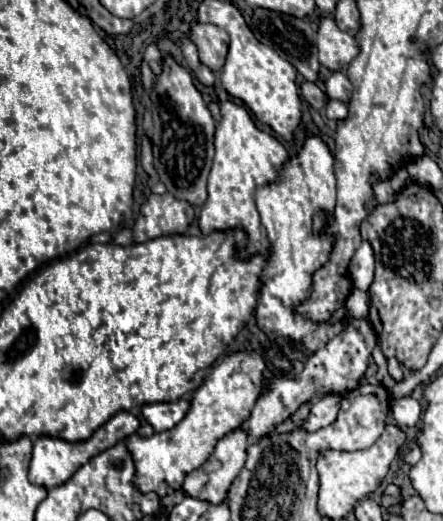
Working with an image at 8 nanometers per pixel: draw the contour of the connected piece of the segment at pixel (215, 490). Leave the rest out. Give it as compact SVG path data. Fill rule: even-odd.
M239 427L237 431L225 435L225 437L217 443L213 455L211 455L197 471L191 471L189 475L185 475L185 481L183 481L183 485L181 485L183 493L189 495L189 497L193 497L193 499L207 501L207 503L211 503L211 505L223 503L223 501L227 499L227 491L229 491L233 479L239 475L239 471L241 471L241 467L243 467L243 463L245 463L247 445L249 445L249 437L247 437L247 433L243 431L243 427Z

